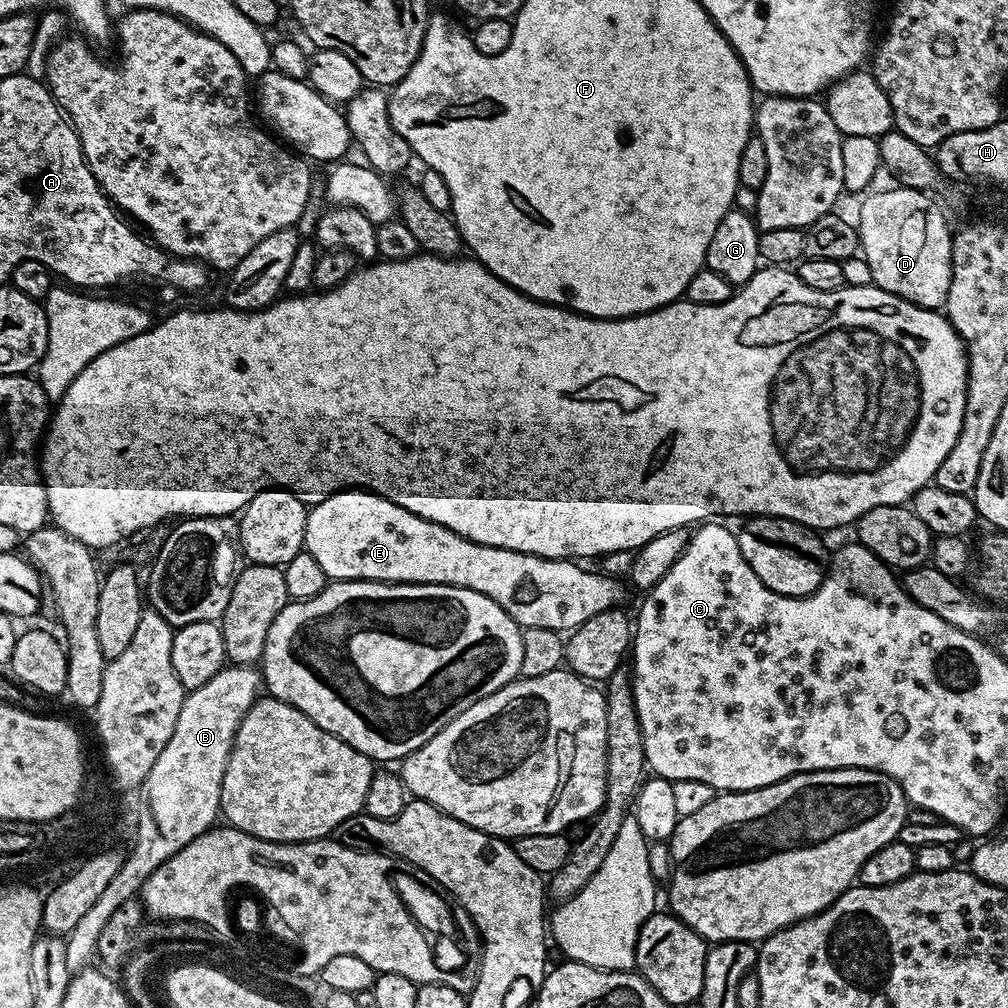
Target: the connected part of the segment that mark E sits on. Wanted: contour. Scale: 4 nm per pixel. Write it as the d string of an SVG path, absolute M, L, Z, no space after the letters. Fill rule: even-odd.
M349 488L336 492L330 498L311 505L306 518L304 551L314 554L318 566L326 570L329 581L334 580L382 580L389 584L445 584L486 594L521 629L542 626L542 630L571 633L596 614L615 609L624 603L624 588L619 579L606 576L599 570L583 572L575 559L551 560L534 554L522 554L518 550L502 550L498 546L482 546L446 530L438 522L418 518L402 506L390 502L377 492Z

